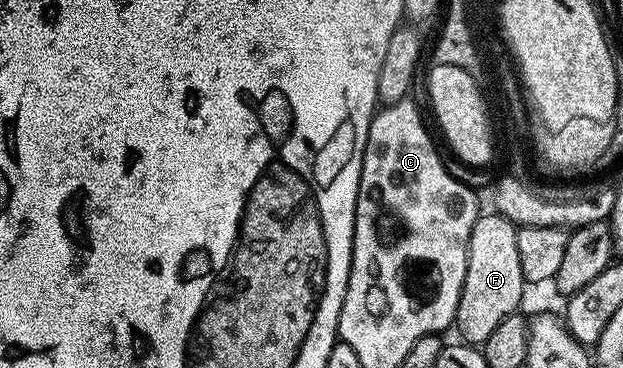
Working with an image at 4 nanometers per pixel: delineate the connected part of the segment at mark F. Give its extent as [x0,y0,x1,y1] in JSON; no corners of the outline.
[455,210,526,346]

